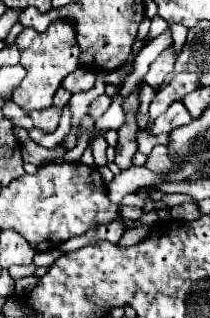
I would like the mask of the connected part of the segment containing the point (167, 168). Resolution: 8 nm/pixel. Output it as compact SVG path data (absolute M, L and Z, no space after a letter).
M156 145L152 149L152 153L148 155L148 161L146 161L146 167L158 175L170 175L172 173L172 159L168 157L168 149L166 145Z

